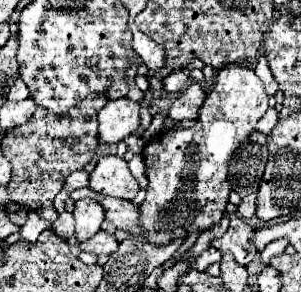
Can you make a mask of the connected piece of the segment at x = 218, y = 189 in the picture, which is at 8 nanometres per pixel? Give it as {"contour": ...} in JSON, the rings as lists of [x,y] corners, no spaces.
{"contour":[[[232,63],[218,71],[214,89],[208,93],[204,107],[200,109],[198,121],[190,129],[172,127],[170,131],[160,133],[144,147],[144,163],[148,175],[148,195],[140,205],[140,227],[144,229],[144,237],[152,245],[166,245],[172,239],[188,237],[190,233],[202,233],[220,223],[226,203],[228,203],[228,165],[238,149],[238,145],[254,131],[258,119],[268,109],[268,95],[264,91],[262,81],[254,73],[250,63]]]}

